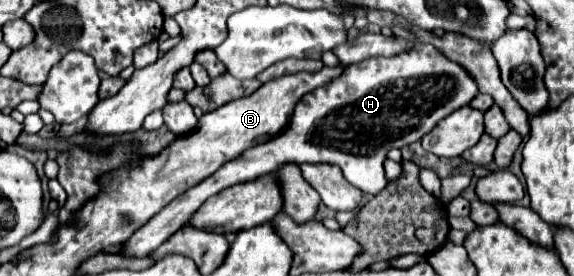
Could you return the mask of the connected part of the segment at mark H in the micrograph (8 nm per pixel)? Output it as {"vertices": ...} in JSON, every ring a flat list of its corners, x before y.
{"vertices":[[416,44,412,52,404,52,394,58,368,58,358,64,350,64,344,68,342,76,308,92,296,104,294,116,284,132,264,144,248,148,204,182,172,200,160,214,130,236,122,254,136,258,148,256,154,248,178,232,210,196,228,186,276,172,284,164,336,164,342,168,348,182,358,186,362,192,376,196,388,184,382,168,388,150,404,148,420,140,450,112,470,104,476,94,478,86,472,76,460,64,450,62,428,44]]}

